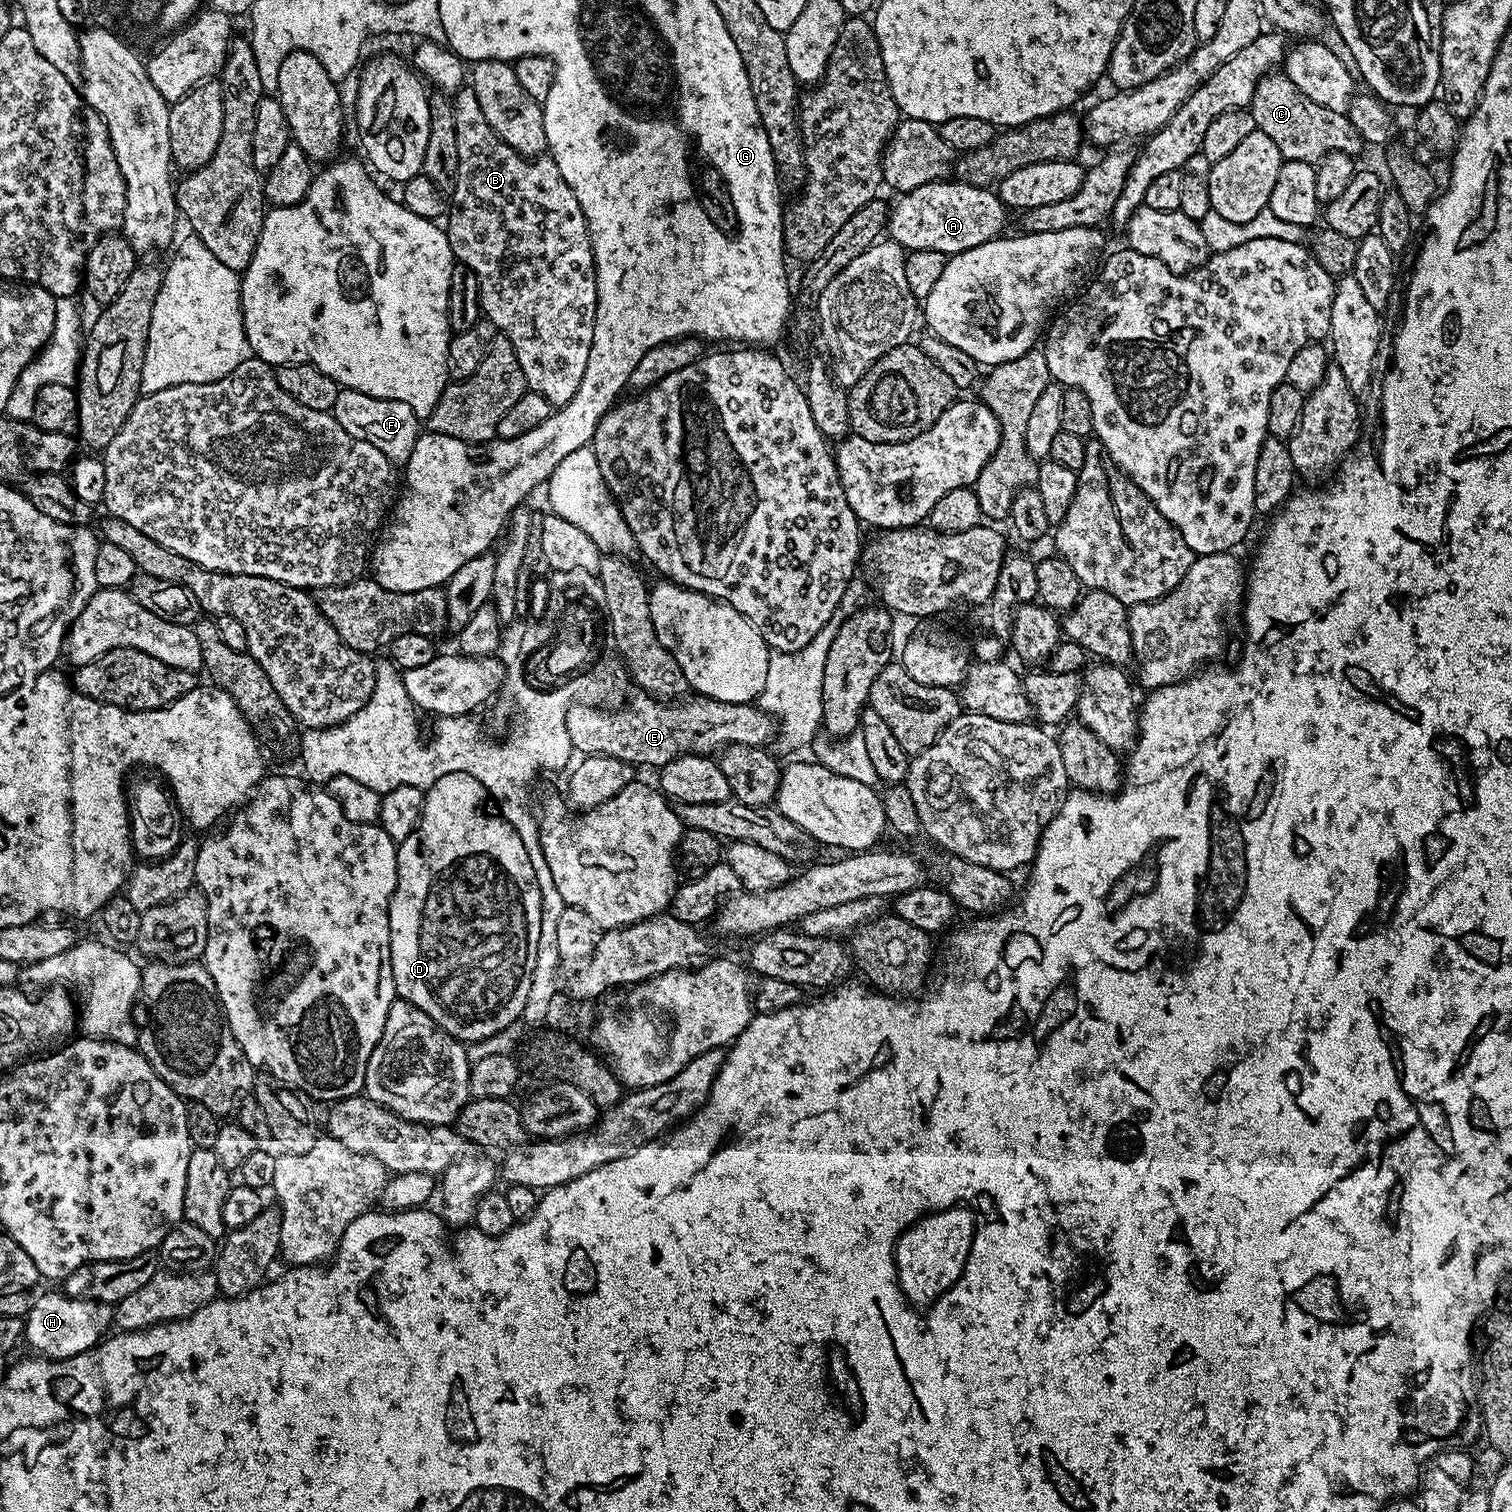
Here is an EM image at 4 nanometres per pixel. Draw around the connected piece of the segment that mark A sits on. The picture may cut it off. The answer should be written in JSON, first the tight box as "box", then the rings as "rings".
{"box":[886,178,1010,257],"rings":[[[945,178],[923,184],[918,186],[918,190],[903,193],[897,200],[900,201],[896,205],[893,203],[888,213],[886,232],[894,243],[908,252],[938,250],[946,257],[956,256],[974,246],[982,246],[987,240],[997,239],[1005,231],[1004,223],[1010,216],[1009,209],[1004,207],[999,195],[991,187],[979,188],[977,184],[965,184],[956,178]]]}

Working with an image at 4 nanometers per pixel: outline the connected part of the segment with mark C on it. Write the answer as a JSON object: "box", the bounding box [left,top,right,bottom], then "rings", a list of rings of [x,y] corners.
{"box":[1250,74,1366,165],"rings":[[[1284,74],[1269,75],[1257,84],[1250,111],[1256,131],[1267,134],[1278,145],[1285,160],[1315,165],[1328,152],[1344,152],[1356,158],[1366,148],[1361,129],[1355,128],[1345,113],[1331,112],[1326,106],[1318,106],[1318,102],[1310,102],[1310,98],[1306,98],[1306,94],[1302,94],[1302,90],[1298,90],[1298,86]]]}

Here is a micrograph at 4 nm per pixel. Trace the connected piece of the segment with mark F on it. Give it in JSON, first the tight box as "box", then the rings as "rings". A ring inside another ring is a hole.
{"box":[331,388,422,466],"rings":[[[349,388],[340,389],[338,402],[334,402],[331,414],[347,434],[363,442],[370,442],[371,446],[376,446],[396,466],[407,465],[414,450],[414,442],[418,442],[422,431],[421,417],[416,416],[404,400],[370,398],[370,394]]]}

